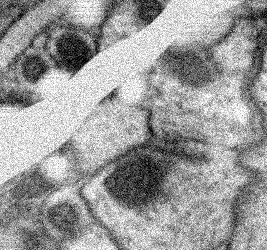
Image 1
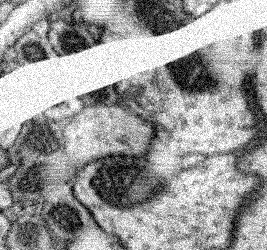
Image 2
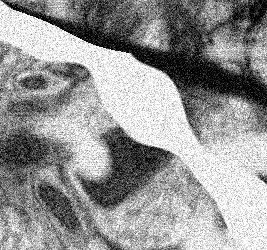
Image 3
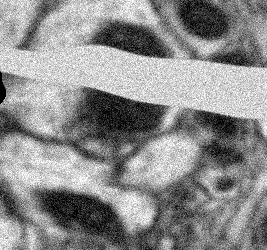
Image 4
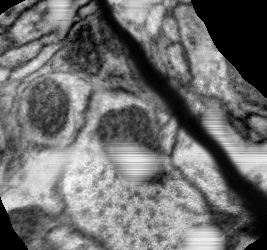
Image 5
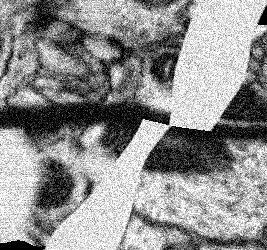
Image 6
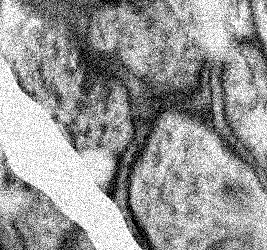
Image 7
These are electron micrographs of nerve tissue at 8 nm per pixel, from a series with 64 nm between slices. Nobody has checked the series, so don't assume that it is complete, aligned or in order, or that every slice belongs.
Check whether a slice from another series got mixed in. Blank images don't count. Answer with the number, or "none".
7

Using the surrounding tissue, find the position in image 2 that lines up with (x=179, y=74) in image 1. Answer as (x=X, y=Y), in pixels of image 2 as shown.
(x=180, y=79)

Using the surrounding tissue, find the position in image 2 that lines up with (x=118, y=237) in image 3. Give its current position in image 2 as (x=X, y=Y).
(x=130, y=237)

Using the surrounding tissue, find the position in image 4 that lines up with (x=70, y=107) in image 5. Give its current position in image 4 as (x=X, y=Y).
(x=186, y=34)

